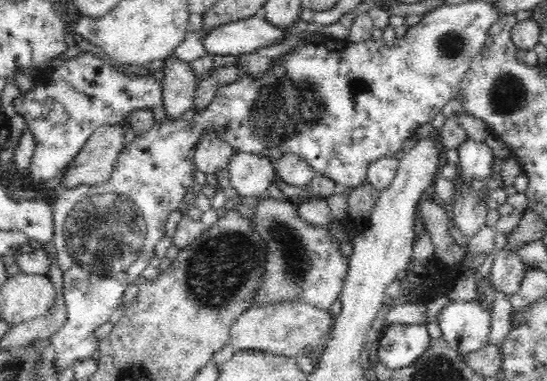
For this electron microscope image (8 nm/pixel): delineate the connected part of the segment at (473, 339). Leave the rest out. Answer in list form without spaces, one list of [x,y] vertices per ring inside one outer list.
[[[451,301],[437,315],[442,339],[450,349],[462,354],[488,345],[491,310],[484,304],[472,301]]]

